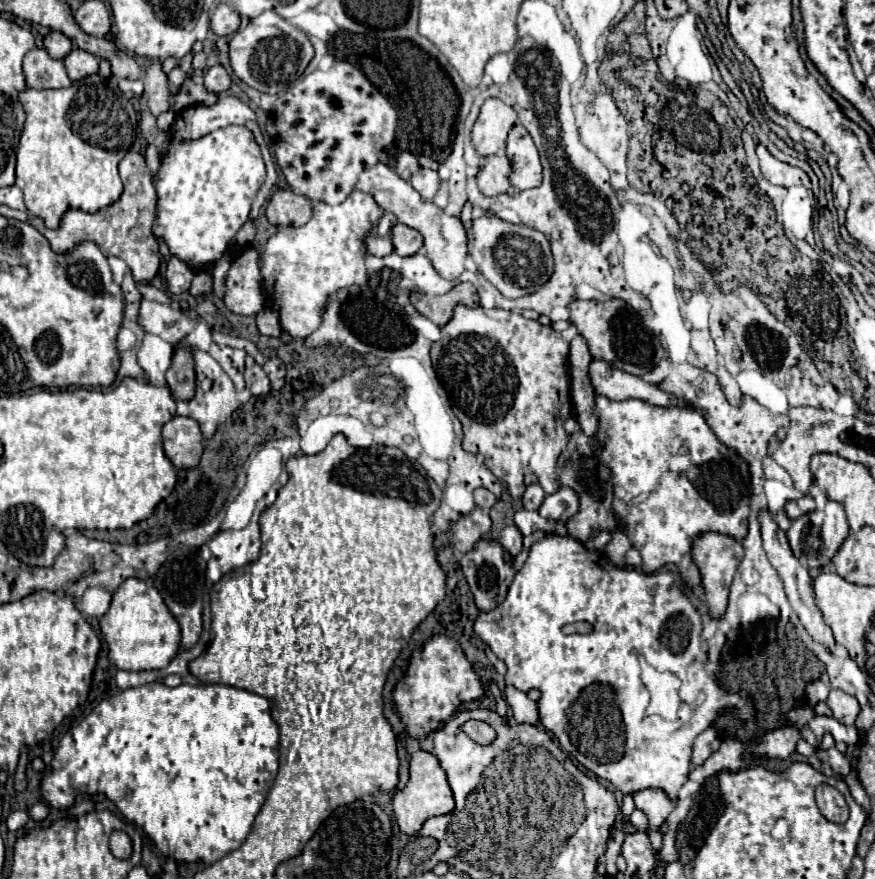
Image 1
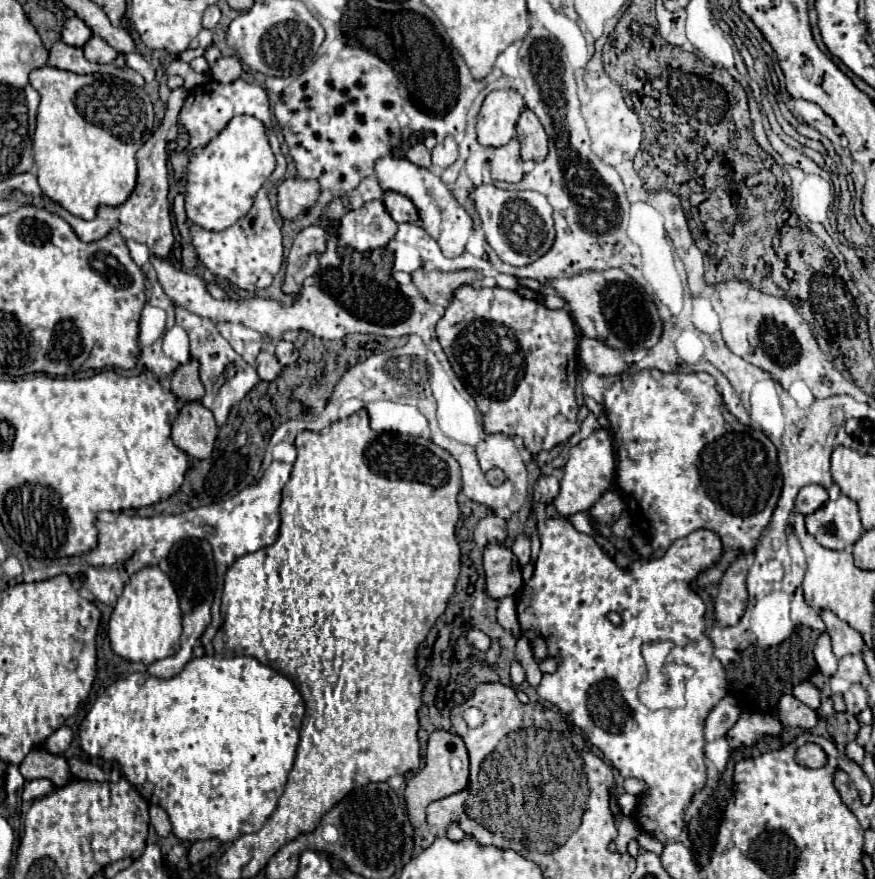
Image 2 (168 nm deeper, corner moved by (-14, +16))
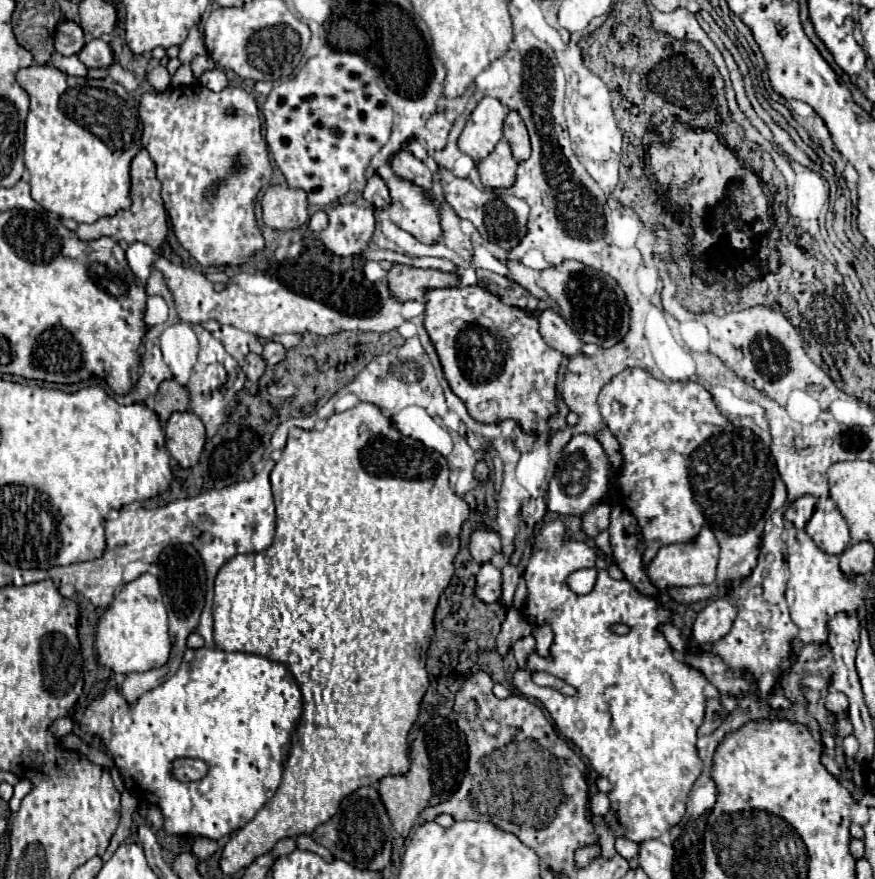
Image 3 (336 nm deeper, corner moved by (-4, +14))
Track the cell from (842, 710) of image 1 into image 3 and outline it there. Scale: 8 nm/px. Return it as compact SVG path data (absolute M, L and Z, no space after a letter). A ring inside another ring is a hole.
M830 690L828 692L824 706L834 716L846 716L848 714L848 698L838 690Z

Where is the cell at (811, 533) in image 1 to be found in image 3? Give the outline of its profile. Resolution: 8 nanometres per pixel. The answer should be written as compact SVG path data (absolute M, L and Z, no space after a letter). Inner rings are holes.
M816 510L806 524L806 534L816 542L820 550L828 554L842 554L850 546L848 526L838 510Z

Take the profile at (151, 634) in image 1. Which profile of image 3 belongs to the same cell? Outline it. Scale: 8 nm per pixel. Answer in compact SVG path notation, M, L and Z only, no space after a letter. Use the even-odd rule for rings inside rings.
M142 574L126 584L124 590L114 596L108 610L100 616L96 628L98 660L116 674L148 672L168 662L170 648L172 642L168 634L168 614L162 602L158 578L152 574Z

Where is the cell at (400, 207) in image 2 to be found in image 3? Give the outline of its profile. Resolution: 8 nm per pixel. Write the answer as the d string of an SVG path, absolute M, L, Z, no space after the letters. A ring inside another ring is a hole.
M374 174L368 182L366 182L366 188L364 188L364 200L376 208L386 208L390 204L390 194L388 194L388 188L384 184L384 180Z

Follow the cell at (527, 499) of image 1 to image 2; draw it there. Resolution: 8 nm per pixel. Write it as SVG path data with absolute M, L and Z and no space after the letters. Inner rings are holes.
M540 476L534 484L534 500L550 504L558 496L558 480L554 476Z

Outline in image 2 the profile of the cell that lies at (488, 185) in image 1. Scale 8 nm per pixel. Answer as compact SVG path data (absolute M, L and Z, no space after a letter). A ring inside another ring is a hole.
M512 138L508 144L500 148L494 148L490 170L494 180L504 180L504 182L522 180L524 170L522 170L522 158L520 158L520 142L516 138Z

